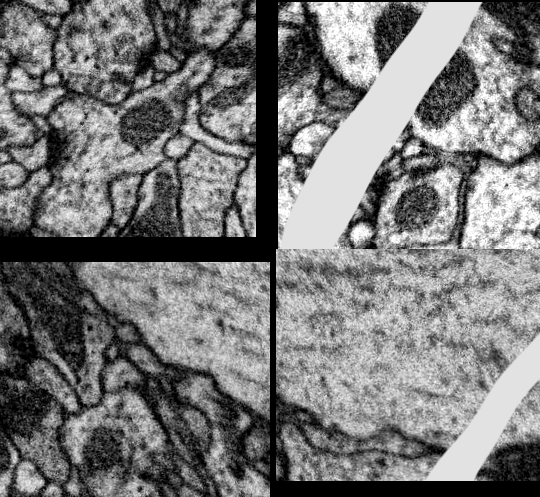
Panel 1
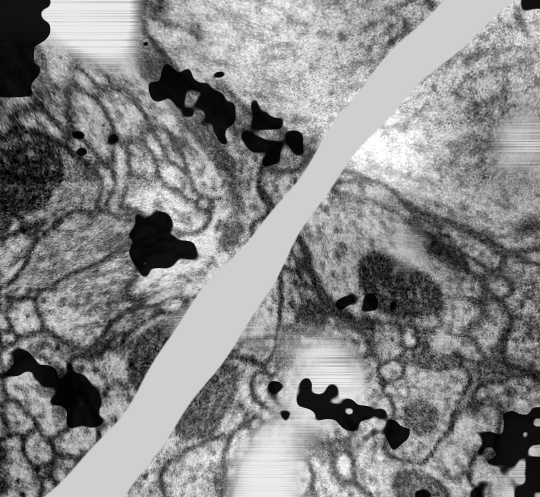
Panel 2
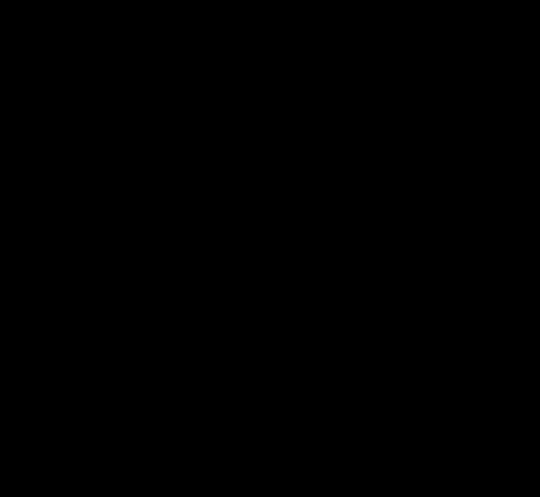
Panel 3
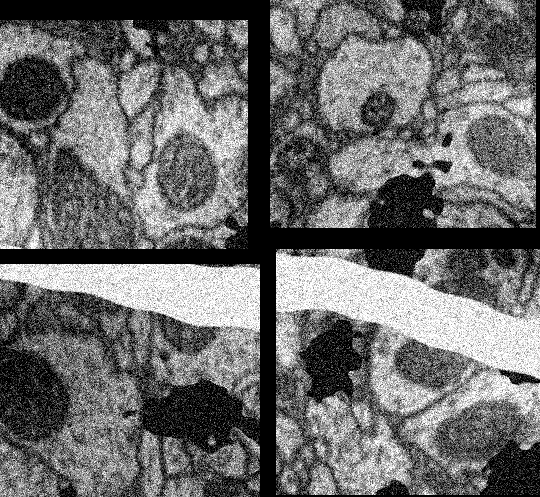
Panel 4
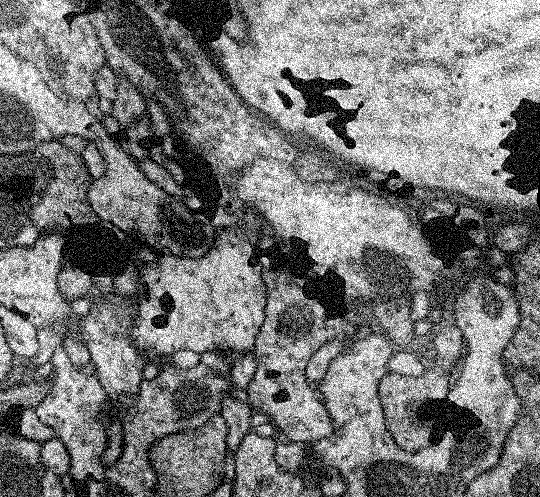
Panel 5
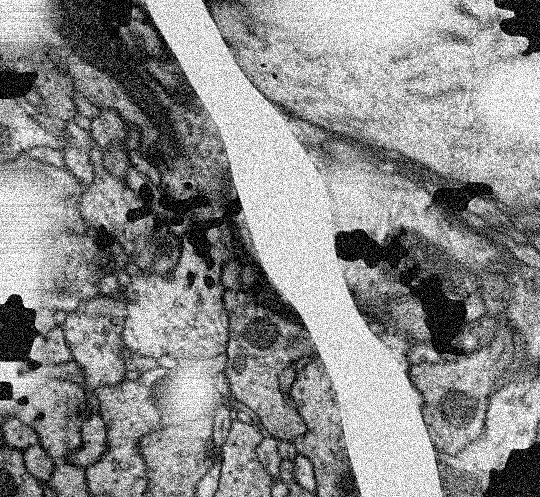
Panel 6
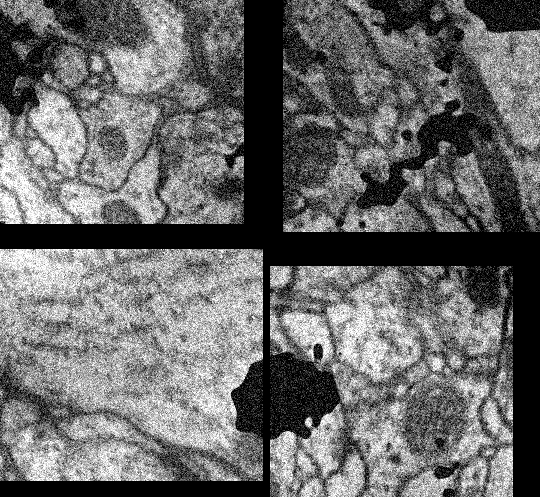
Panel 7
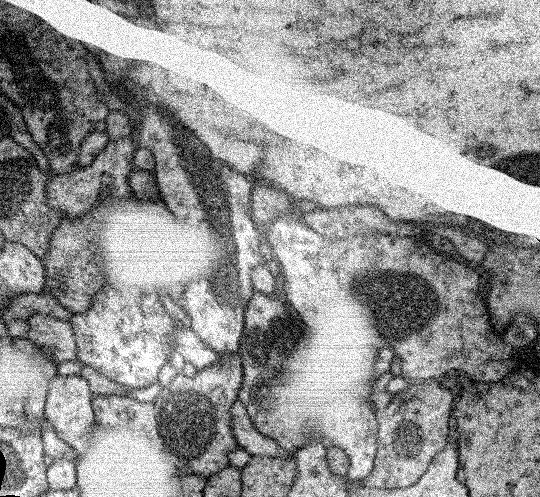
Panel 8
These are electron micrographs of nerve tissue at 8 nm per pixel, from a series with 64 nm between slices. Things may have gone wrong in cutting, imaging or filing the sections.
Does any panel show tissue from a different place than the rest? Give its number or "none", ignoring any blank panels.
4

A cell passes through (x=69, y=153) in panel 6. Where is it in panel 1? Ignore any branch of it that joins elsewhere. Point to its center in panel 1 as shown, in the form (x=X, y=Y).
(x=118, y=375)

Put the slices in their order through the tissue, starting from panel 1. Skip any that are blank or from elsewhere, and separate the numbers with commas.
1, 8, 7, 2, 6, 5

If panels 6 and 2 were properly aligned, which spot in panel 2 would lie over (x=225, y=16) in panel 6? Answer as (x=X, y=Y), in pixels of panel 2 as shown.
(x=194, y=5)

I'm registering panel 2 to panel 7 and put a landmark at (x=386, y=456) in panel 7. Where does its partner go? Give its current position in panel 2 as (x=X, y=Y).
(x=115, y=411)

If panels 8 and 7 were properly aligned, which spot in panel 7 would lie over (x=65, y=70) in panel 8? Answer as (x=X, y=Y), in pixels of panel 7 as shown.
(x=330, y=35)

